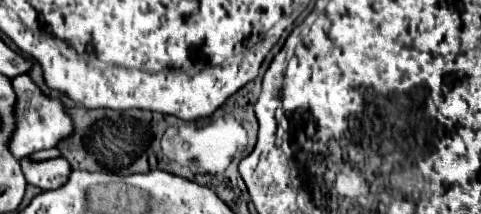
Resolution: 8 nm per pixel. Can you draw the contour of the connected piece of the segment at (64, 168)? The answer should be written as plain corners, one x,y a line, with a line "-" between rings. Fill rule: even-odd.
22,157
20,167
24,171
26,181
44,191
56,189
60,183
64,183
64,179
68,179
68,173
70,173
70,163
64,157
46,159
46,161
34,161
34,159

